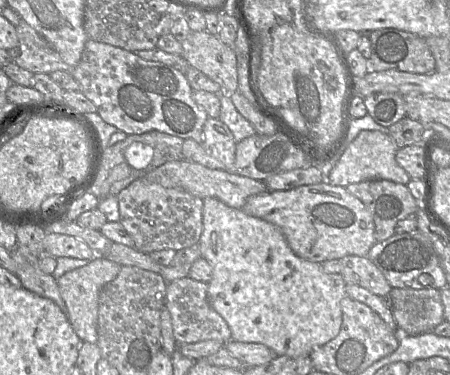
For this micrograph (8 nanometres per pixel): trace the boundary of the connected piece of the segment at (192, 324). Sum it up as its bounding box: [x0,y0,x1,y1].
[165,277,232,346]

